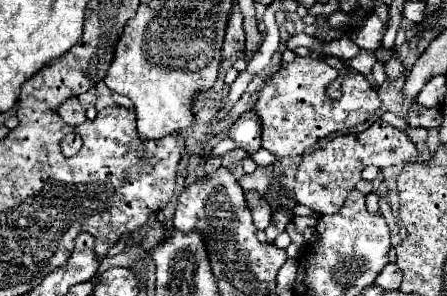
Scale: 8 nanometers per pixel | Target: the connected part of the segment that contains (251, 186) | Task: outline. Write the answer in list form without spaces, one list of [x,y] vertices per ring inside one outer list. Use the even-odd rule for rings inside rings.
[[[260,166],[252,174],[240,176],[238,184],[242,186],[244,192],[258,192],[264,198],[268,192],[270,180],[272,180],[272,166]]]

